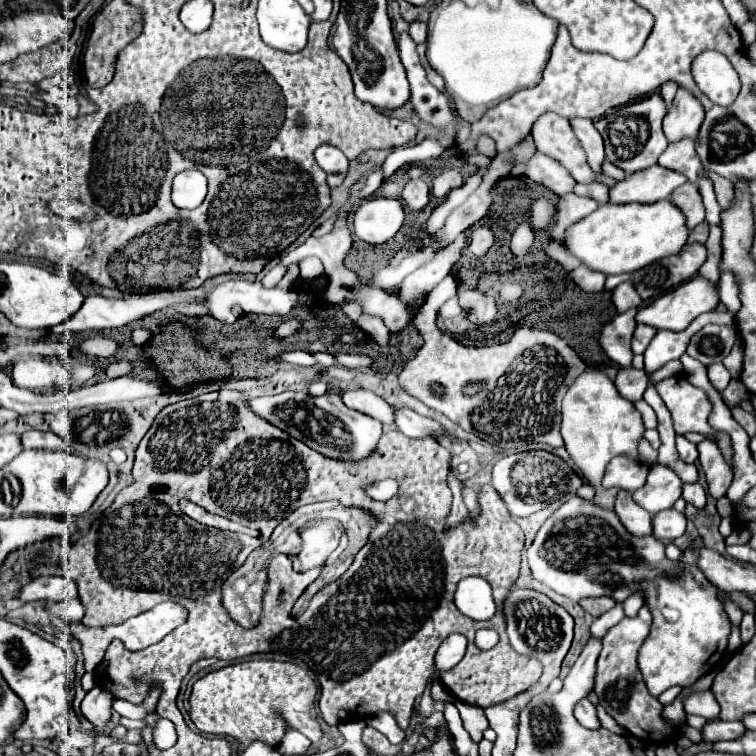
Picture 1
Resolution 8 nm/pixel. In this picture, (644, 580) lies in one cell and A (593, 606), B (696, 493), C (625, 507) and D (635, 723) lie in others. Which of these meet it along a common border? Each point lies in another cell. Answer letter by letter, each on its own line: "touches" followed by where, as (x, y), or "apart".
A: touches (599, 596)
B: apart
C: touches (626, 527)
D: touches (638, 653)

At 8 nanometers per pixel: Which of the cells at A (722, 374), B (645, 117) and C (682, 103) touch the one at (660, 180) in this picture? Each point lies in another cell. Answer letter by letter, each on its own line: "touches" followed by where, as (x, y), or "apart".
A: apart
B: touches (642, 169)
C: apart

